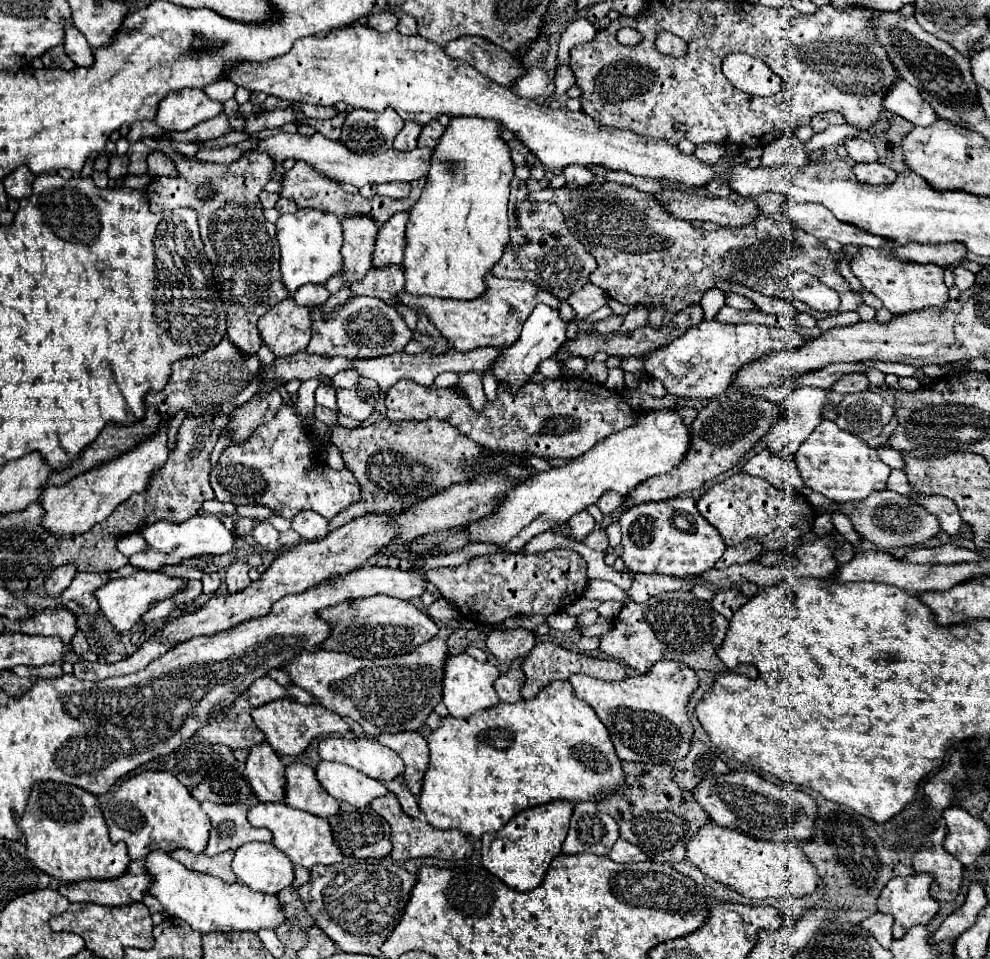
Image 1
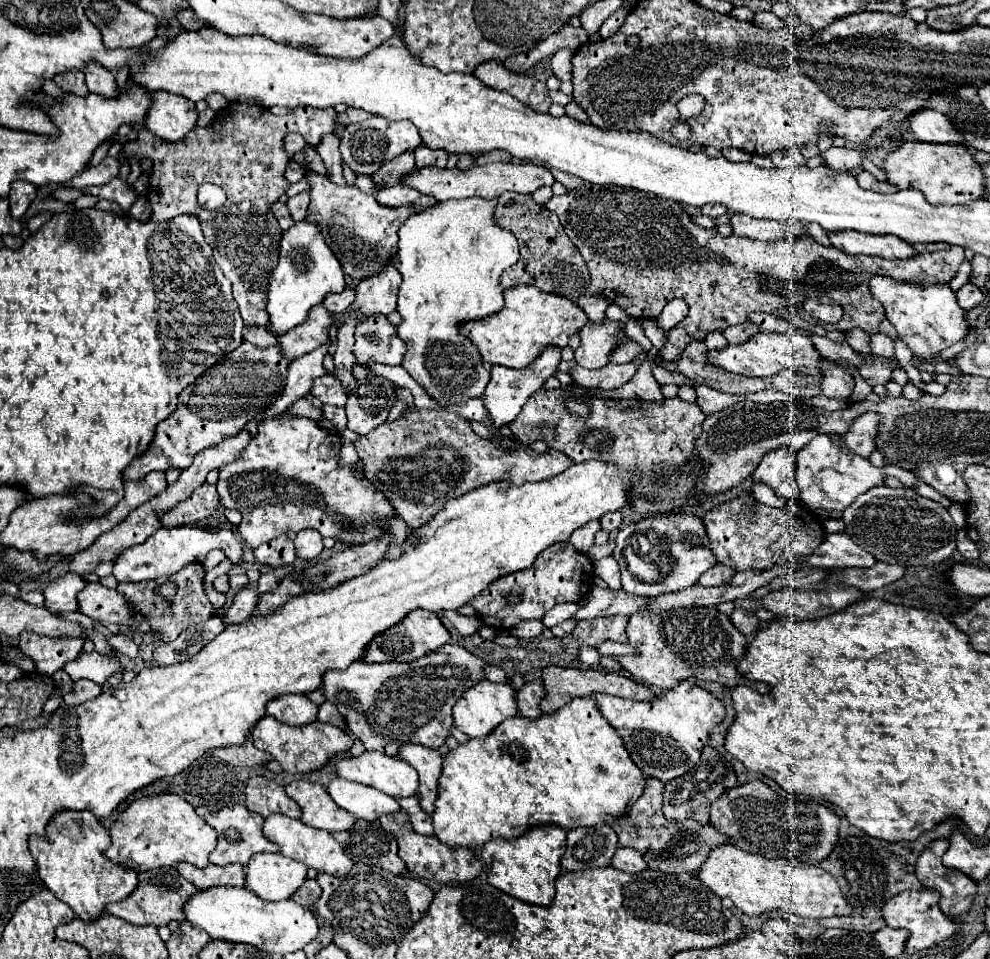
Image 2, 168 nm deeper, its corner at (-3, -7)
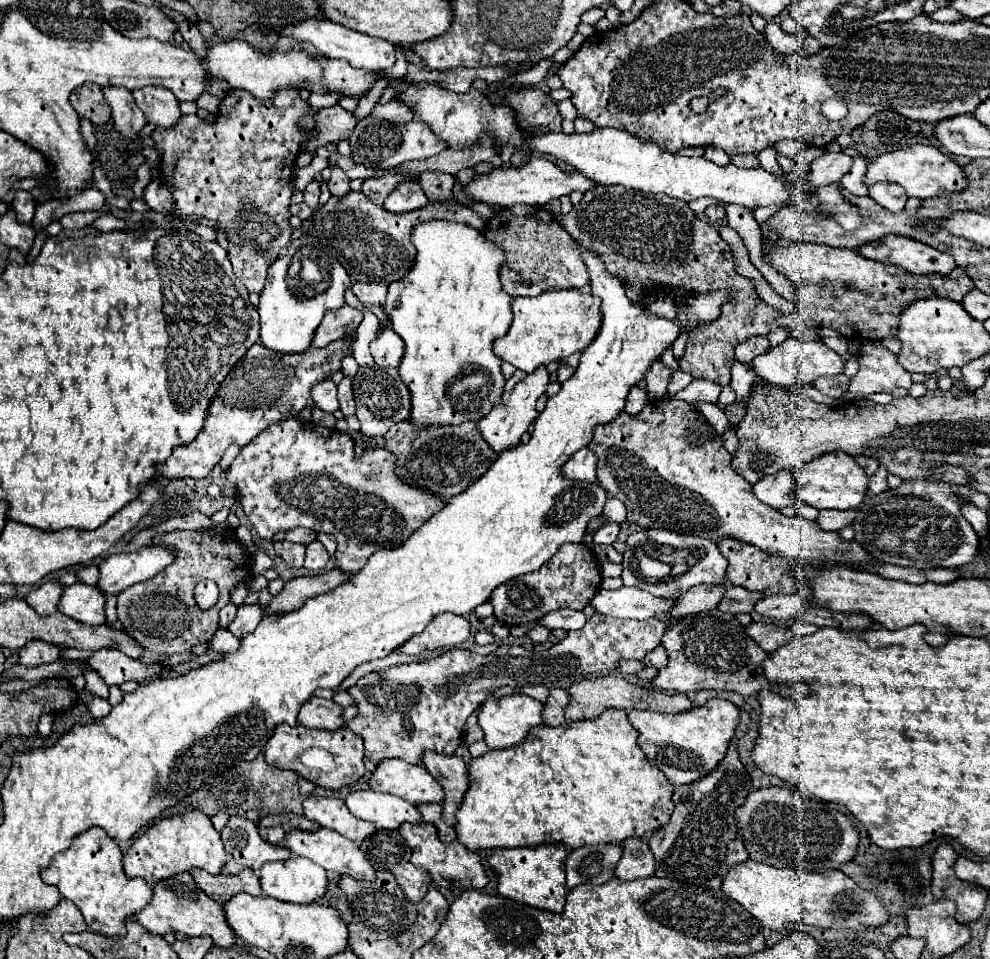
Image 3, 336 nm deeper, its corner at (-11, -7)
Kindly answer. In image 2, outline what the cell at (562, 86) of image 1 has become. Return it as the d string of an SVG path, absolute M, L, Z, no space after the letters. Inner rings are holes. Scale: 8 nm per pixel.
M559 49L557 53L553 53L551 67L557 79L571 79L571 57L573 57L571 49Z

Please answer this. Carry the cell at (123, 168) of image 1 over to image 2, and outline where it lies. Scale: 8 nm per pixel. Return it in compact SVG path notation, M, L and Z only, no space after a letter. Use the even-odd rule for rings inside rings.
M115 177L113 181L103 185L103 187L87 187L83 189L85 195L95 195L99 199L107 199L118 203L125 211L129 211L129 207L133 205L133 201L138 198L133 187L127 187L127 183L119 177Z

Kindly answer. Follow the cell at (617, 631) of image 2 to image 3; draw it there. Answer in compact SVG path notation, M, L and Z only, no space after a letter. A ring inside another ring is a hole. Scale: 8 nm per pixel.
M595 613L583 629L567 631L567 637L553 645L549 653L501 645L495 653L483 657L455 647L421 663L393 665L387 671L373 671L361 677L357 685L347 689L359 709L359 715L349 725L351 731L365 739L365 757L373 763L399 757L419 765L425 751L453 755L461 743L467 717L501 685L523 687L543 683L567 689L581 677L615 671L619 659L643 659L659 645L663 631L665 627L659 619L615 619Z

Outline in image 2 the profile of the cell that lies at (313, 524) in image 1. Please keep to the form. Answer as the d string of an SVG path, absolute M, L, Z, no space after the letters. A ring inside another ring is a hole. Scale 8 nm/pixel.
M307 529L297 533L295 537L295 553L301 561L311 561L323 551L323 537L315 529Z

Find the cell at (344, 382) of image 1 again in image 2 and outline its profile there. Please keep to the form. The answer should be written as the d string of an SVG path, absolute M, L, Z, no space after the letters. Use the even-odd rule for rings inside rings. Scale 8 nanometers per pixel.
M323 375L315 379L309 395L317 397L325 405L341 405L341 407L345 405L345 399L347 399L343 387L339 387L339 381L333 375Z

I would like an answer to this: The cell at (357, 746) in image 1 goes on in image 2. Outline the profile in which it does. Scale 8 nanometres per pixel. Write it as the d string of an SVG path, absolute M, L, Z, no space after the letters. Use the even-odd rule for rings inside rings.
M365 751L361 757L341 759L337 763L337 775L361 785L375 787L389 797L411 797L419 789L417 771L397 757Z

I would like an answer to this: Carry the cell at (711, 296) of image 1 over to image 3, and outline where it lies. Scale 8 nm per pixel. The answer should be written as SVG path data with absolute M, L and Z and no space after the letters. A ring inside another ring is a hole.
M737 359L731 361L731 387L737 391L737 401L745 403L755 377L757 375L745 363L741 365L741 363L737 363Z

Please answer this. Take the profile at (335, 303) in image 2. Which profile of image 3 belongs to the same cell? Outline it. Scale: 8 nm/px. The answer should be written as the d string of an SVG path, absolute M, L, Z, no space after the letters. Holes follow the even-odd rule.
M353 283L353 295L365 305L383 305L387 295L387 285L383 283Z

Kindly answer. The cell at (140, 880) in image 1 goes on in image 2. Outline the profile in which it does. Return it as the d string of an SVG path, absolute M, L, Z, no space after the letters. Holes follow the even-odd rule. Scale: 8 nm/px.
M161 867L161 869L151 869L145 873L139 873L139 887L133 895L129 895L123 901L107 905L107 913L121 917L133 925L155 925L163 927L169 925L171 921L185 921L183 905L197 893L197 889L183 879L175 867Z

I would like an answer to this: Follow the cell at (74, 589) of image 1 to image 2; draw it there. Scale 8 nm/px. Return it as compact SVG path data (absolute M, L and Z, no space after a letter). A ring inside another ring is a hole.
M65 573L55 581L49 581L49 585L43 591L45 607L51 613L67 613L77 609L77 593L87 583L77 573Z

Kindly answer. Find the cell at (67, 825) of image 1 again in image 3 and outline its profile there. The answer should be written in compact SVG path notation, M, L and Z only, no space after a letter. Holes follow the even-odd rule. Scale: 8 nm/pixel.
M91 827L79 833L73 839L71 847L59 853L49 863L49 867L41 871L41 879L47 885L55 885L65 899L73 901L79 907L91 931L107 937L117 937L125 935L123 921L141 911L153 895L145 879L131 879L125 875L121 859L123 853L117 841L113 841L101 827Z

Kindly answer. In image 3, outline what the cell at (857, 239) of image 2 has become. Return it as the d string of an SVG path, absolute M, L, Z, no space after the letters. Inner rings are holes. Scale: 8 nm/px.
M885 235L885 239L865 243L863 247L859 247L859 253L875 261L895 263L911 273L947 275L955 267L955 259L951 255L903 235Z

